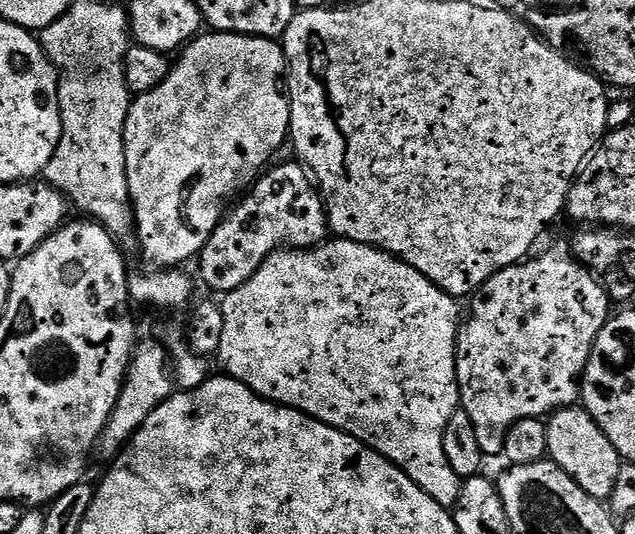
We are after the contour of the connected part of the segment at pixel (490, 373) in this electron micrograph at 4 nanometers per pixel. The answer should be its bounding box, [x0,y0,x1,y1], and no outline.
[456,243,609,456]

